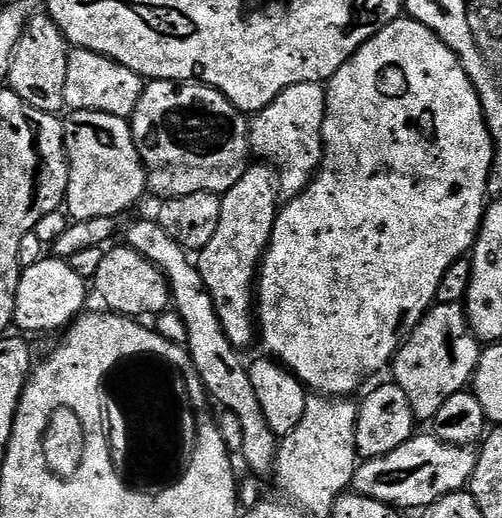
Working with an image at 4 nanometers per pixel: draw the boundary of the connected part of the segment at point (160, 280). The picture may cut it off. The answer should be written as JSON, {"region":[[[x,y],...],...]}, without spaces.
{"region":[[[126,246],[114,248],[104,251],[101,267],[98,268],[93,281],[94,291],[96,288],[100,298],[107,303],[104,305],[110,311],[118,312],[120,316],[132,318],[155,318],[160,312],[168,311],[171,304],[171,289],[167,287],[167,279],[163,277],[163,273],[140,252]]]}

